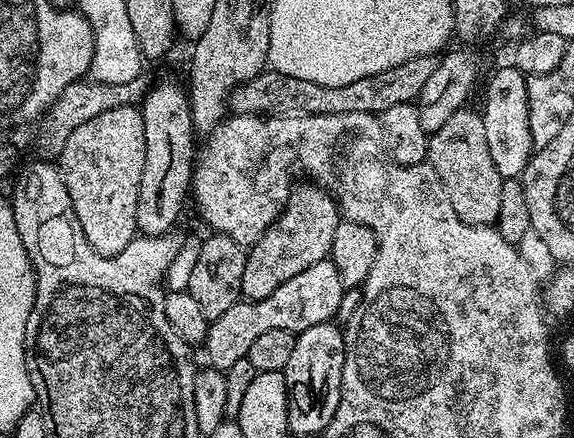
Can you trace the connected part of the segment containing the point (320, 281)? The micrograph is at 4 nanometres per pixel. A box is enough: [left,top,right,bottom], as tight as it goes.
[203,258,345,372]

